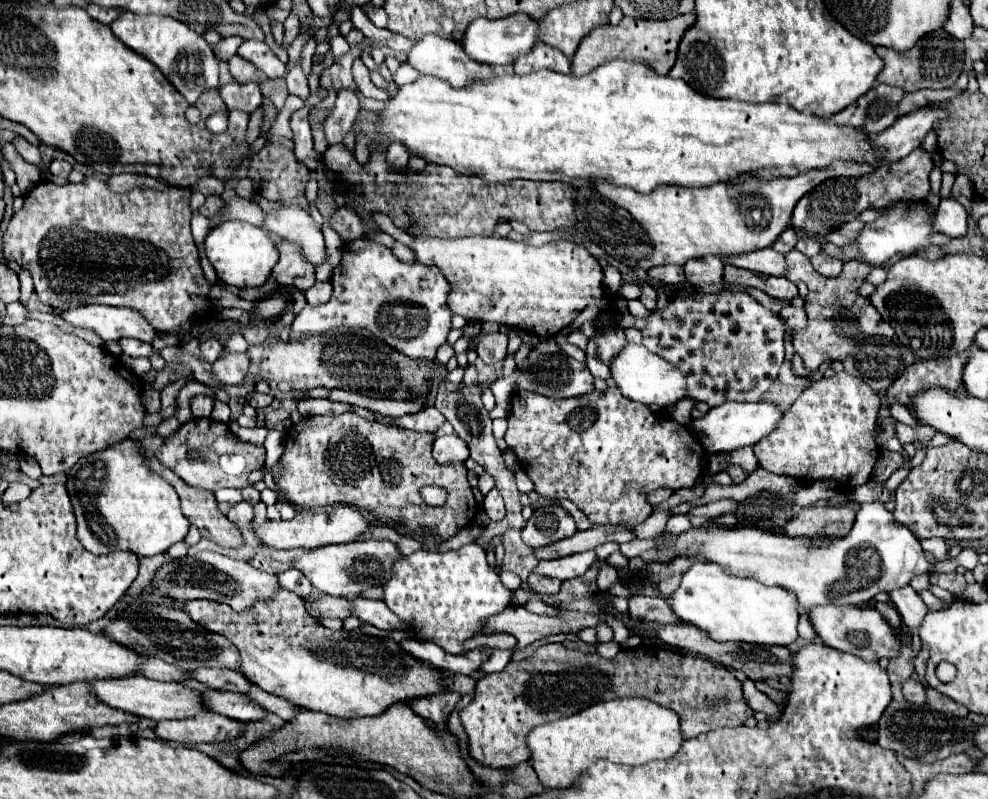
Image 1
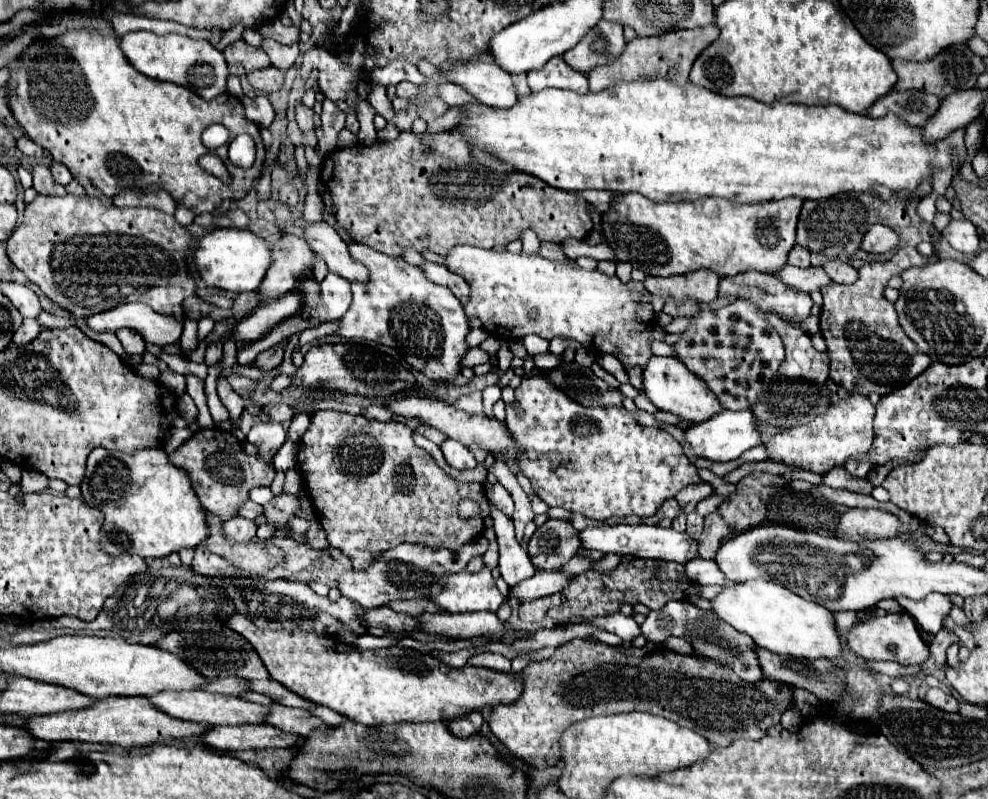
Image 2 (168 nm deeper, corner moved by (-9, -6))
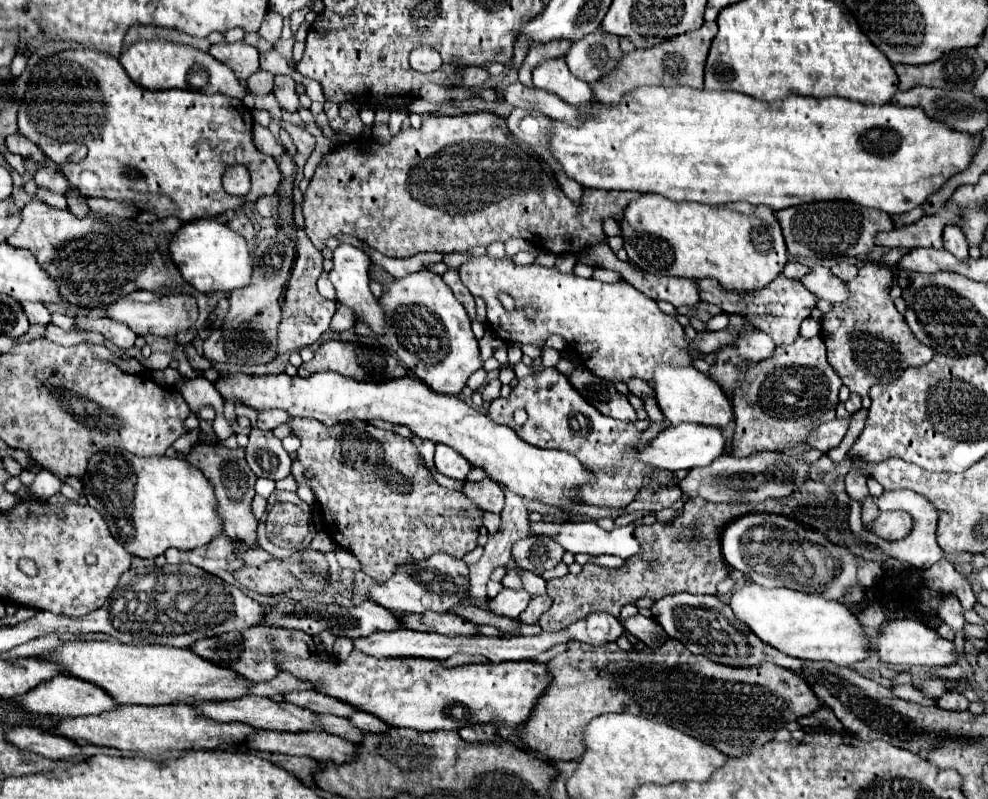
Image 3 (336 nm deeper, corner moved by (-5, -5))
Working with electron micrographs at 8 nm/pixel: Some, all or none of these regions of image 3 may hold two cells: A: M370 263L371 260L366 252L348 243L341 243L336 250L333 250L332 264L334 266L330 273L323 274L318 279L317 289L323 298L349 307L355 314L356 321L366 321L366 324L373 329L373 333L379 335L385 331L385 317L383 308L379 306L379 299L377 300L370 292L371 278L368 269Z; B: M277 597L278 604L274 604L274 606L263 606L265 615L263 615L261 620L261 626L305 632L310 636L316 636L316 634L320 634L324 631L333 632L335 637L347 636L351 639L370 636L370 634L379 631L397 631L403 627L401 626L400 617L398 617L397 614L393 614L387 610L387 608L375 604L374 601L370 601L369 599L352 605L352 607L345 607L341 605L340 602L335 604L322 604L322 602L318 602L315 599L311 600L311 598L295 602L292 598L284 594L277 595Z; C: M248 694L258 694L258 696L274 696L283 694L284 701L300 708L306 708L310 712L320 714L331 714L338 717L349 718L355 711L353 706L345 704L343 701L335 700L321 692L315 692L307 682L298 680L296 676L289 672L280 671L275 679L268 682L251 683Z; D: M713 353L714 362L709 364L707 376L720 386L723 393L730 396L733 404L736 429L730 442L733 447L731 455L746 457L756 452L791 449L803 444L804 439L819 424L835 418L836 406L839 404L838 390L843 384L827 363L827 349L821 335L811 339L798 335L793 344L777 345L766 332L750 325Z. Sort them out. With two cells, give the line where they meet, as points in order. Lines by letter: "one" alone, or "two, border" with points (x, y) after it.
A: two, border (327, 274), (327, 278), (336, 292), (337, 300)
B: one
C: two, border (311, 689), (290, 690), (282, 693)
D: two, border (777, 345), (772, 355), (756, 363), (744, 375), (744, 379), (730, 396)

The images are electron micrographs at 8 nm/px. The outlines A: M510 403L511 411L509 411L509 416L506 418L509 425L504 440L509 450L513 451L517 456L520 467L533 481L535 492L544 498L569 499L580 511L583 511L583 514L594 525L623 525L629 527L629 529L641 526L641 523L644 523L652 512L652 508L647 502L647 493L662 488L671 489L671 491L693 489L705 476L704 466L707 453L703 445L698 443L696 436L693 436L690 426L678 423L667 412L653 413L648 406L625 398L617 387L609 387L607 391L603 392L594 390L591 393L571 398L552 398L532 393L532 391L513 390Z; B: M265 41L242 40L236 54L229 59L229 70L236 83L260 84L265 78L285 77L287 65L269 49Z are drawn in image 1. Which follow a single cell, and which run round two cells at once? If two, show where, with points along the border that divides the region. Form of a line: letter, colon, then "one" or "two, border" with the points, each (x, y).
A: one
B: two, border (236, 54), (249, 60), (265, 77)

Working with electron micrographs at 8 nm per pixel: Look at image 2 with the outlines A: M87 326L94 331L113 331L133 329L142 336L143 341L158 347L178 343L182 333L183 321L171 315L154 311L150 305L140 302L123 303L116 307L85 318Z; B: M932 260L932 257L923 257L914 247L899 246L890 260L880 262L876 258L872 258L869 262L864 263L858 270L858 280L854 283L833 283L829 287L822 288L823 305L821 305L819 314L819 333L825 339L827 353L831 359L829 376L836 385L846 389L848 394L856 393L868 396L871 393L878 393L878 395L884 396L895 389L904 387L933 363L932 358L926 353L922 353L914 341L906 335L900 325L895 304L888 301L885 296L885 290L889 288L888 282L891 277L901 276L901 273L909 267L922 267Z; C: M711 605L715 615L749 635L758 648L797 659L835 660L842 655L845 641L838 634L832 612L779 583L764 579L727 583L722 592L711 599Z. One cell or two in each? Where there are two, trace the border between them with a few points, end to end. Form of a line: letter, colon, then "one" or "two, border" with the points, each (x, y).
A: one
B: one
C: one

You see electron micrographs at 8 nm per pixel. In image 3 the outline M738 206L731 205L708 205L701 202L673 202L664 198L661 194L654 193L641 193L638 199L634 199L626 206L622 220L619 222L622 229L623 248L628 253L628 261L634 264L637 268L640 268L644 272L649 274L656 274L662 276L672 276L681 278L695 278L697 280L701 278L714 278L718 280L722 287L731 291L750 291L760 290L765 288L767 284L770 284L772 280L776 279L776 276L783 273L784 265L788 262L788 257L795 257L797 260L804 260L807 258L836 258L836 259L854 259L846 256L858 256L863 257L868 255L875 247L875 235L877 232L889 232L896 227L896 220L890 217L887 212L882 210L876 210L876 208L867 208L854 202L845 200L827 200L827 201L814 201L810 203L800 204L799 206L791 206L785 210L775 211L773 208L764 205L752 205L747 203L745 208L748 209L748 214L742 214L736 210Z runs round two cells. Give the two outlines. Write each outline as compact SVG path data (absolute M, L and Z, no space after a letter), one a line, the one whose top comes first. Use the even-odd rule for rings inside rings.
M641 193L638 199L634 199L626 206L622 220L619 222L620 228L622 229L623 248L628 253L628 261L634 264L637 268L640 268L644 272L649 274L656 274L662 276L672 276L681 278L695 278L697 280L701 278L714 278L718 280L722 287L726 290L731 291L750 291L760 290L765 288L767 284L770 284L772 280L776 279L776 276L783 273L784 265L788 262L789 254L787 252L786 241L782 233L782 228L776 216L777 211L773 208L764 205L752 205L747 203L745 208L748 209L748 214L742 214L736 210L738 206L731 205L708 205L702 204L701 202L673 202L664 198L661 194L654 193Z
M845 200L814 201L791 206L777 211L776 216L786 241L787 252L797 260L854 259L846 256L858 254L860 258L874 249L877 232L889 232L896 227L896 220L887 212Z

